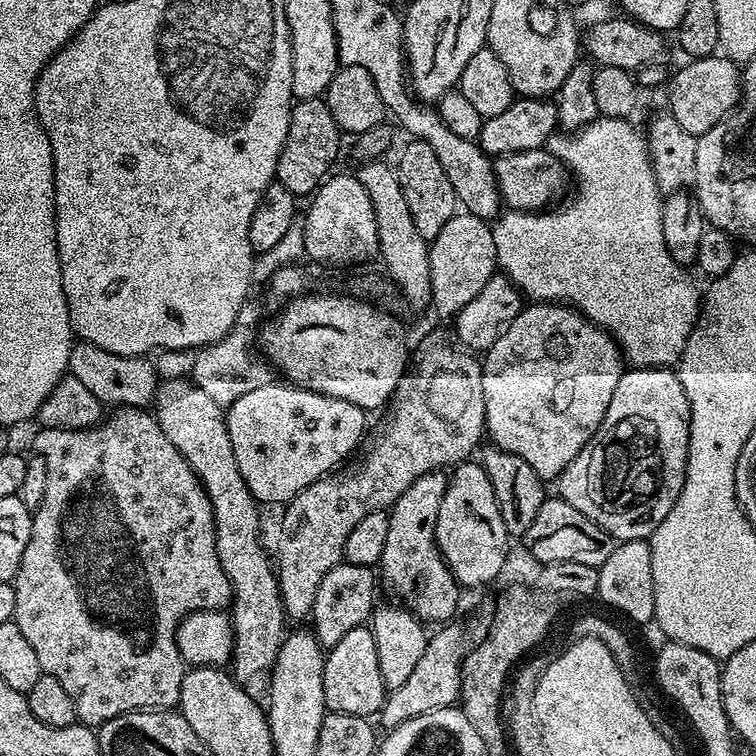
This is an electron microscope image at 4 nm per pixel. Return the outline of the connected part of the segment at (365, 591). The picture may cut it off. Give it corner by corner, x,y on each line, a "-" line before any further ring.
347,562
334,565
326,574
326,578
322,578
322,583
318,585
318,594
314,594
310,617
311,631
315,632
316,641
320,643
321,648
333,648
338,642
342,642
343,636
350,634
350,630
369,623
377,603
376,584
378,588
378,576
372,568

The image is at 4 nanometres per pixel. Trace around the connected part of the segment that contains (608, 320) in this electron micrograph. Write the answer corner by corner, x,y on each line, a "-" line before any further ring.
600,116
582,128
569,131
567,134
554,134
548,139
546,145
548,151
553,152
564,163
564,167
568,169
571,179
574,181
574,188
576,184
576,197
569,204
561,203
551,210
539,212
505,211
491,225
494,244
497,247
497,265
499,271
507,276
512,285
520,289
529,301
563,304
574,308
577,312
581,312
587,320
597,324
599,328
607,330
620,345
620,351
629,365
637,368
672,368
679,365
682,350
686,350
686,342
693,330
696,329
696,319
700,316
702,307
702,292
701,289
700,292
696,289
695,282
688,277
689,269
685,265
674,262
674,258
670,258
670,250
666,250
666,238
662,238
662,193
657,187
652,163
649,160
645,133
641,129
639,132
631,124
632,122
628,118
619,120
613,116

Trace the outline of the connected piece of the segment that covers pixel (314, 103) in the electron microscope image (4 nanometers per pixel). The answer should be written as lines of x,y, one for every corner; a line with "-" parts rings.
322,98
296,100
290,114
290,126
286,130
286,142
282,146
282,154
278,154
275,183
286,186
286,190
290,190
297,198
311,197
333,171
332,163
340,152
340,139
342,139
340,127
334,122
334,114
330,114
330,106
325,100

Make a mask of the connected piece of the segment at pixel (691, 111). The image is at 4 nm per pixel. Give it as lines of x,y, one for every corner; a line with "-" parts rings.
713,54
711,56
698,56
687,61
685,68
675,70
667,85
668,104
670,113
677,119
678,125
683,130
699,137
706,134
722,118
726,118
728,113
740,103
740,93
742,91
742,72
737,61
729,60
723,54

